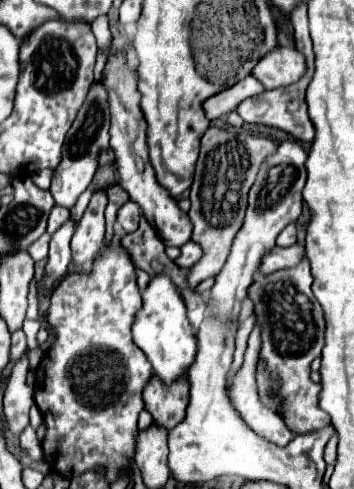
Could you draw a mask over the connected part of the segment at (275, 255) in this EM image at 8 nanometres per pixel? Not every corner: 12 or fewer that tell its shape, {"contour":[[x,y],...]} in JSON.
{"contour":[[302,245],[274,247],[260,263],[260,273],[270,275],[296,267],[306,257]]}

